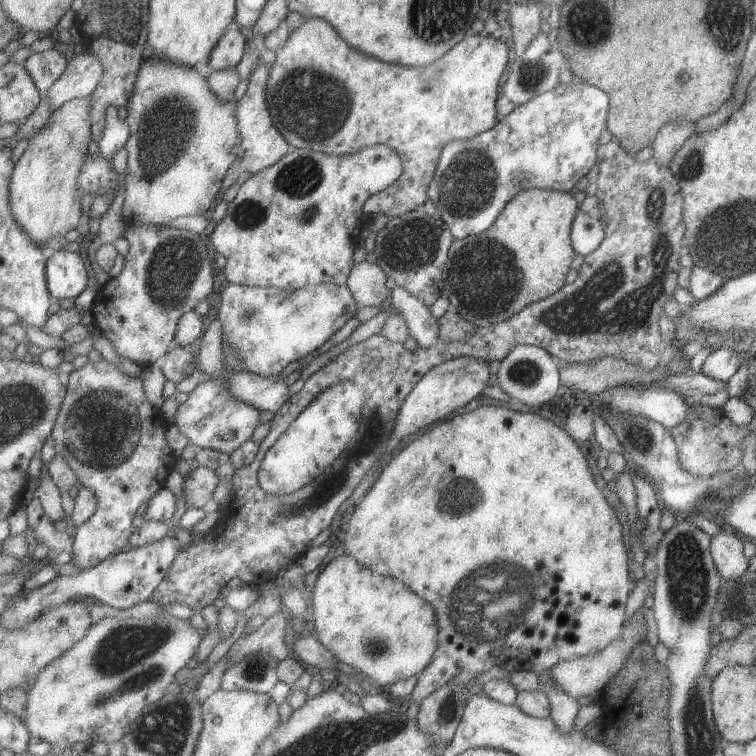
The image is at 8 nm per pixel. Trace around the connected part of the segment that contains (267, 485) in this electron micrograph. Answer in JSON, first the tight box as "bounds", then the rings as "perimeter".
{"bounds":[260,380,368,496],"perimeter":[[[353,380],[337,382],[324,390],[267,451],[260,468],[261,486],[269,494],[283,496],[313,484],[336,463],[360,431],[368,400],[368,390]]]}

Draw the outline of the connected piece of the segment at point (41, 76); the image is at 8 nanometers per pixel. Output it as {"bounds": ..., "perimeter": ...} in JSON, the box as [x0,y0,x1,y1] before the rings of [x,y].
{"bounds":[25,49,69,91],"perimeter":[[[48,49],[30,55],[25,60],[25,68],[32,74],[37,88],[48,91],[68,70],[69,65],[63,51],[59,49]]]}

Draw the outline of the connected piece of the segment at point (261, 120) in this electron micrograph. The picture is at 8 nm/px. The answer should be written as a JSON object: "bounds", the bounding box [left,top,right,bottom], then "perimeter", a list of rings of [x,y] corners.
{"bounds":[223,62,294,192],"perimeter":[[[262,62],[253,70],[248,89],[242,99],[238,100],[237,120],[240,121],[240,132],[244,139],[243,144],[241,144],[241,154],[237,156],[236,163],[233,164],[225,177],[223,192],[229,190],[241,174],[251,173],[254,175],[264,171],[265,168],[272,167],[273,164],[279,162],[283,156],[288,155],[294,149],[280,128],[276,128],[271,110],[269,110],[267,86],[269,86],[269,76],[271,76],[270,67],[269,64]]]}

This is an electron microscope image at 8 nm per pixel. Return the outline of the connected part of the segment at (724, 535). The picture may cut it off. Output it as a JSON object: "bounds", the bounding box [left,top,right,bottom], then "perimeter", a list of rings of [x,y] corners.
{"bounds":[709,526,747,580],"perimeter":[[[723,526],[717,534],[709,538],[709,550],[722,580],[735,580],[747,571],[743,538],[736,532]]]}

